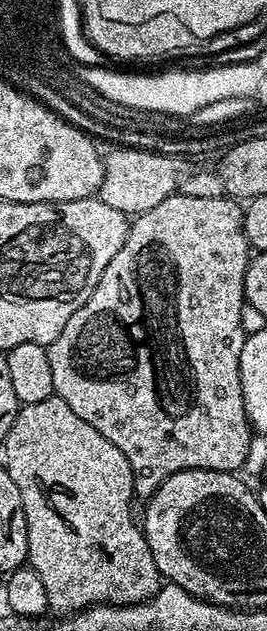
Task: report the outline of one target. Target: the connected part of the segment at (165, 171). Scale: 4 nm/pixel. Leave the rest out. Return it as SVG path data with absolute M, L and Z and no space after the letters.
M124 147L108 150L105 155L103 180L99 186L97 198L128 217L145 213L156 205L161 205L165 197L176 194L180 190L181 183L177 178L180 174L179 163L178 158L160 155L158 151L138 151Z

